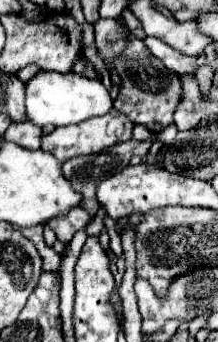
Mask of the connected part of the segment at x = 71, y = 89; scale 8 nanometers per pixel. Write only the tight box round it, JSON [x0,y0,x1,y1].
[26,71,114,127]

